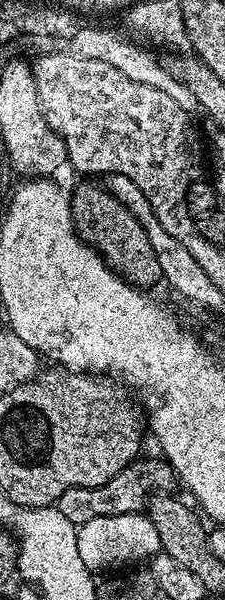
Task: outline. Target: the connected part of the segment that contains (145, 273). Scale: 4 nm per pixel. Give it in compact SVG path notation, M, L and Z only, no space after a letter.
M85 179L82 185L71 189L71 215L73 216L73 228L76 229L78 237L85 244L104 259L114 273L119 274L124 281L138 287L150 287L156 281L162 280L159 259L155 259L155 247L151 247L151 239L143 227L139 227L139 219L131 215L123 203L119 203L116 192L104 189L96 185L96 180Z

